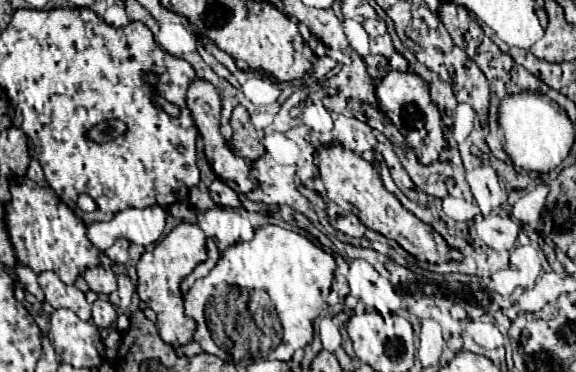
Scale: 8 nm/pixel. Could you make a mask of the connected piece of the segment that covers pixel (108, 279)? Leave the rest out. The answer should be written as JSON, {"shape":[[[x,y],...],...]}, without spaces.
{"shape":[[[101,265],[97,267],[91,267],[83,273],[83,279],[87,281],[89,289],[95,291],[97,295],[111,295],[115,289],[117,289],[117,277],[111,269],[105,269]]]}

